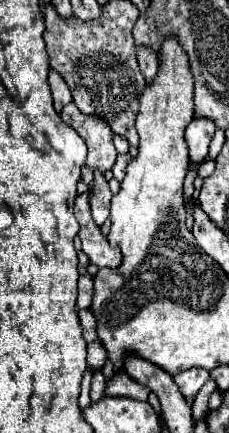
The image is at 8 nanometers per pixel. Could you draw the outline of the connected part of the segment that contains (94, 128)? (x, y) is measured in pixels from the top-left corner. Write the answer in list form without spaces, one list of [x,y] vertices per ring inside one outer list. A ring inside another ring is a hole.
[[[69,102],[61,110],[61,118],[71,128],[75,128],[77,134],[83,136],[83,140],[89,148],[85,166],[81,168],[81,178],[85,180],[87,186],[91,186],[93,184],[93,170],[111,170],[111,166],[115,164],[117,152],[115,152],[115,146],[111,140],[113,132],[109,128],[109,124],[105,124],[103,120],[79,112],[79,108],[73,102]]]

